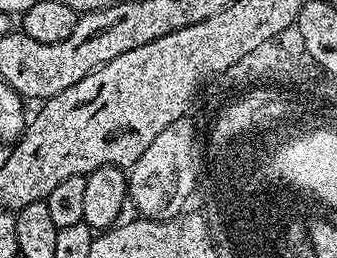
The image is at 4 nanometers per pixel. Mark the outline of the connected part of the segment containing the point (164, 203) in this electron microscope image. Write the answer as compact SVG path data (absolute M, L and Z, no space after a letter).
M190 118L172 122L140 154L140 158L128 172L128 200L139 217L148 220L166 220L174 209L182 204L182 199L190 191L191 185L200 179L200 148L194 141L194 124Z

